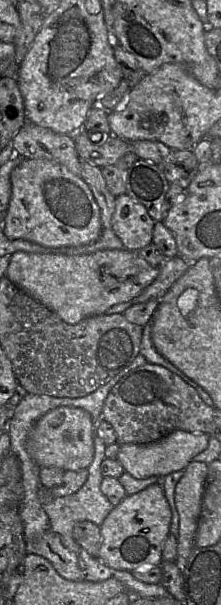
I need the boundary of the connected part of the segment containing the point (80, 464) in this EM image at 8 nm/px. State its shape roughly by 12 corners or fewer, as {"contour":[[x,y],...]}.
{"contour":[[60,406],[41,416],[26,449],[40,467],[87,469],[95,423]]}

